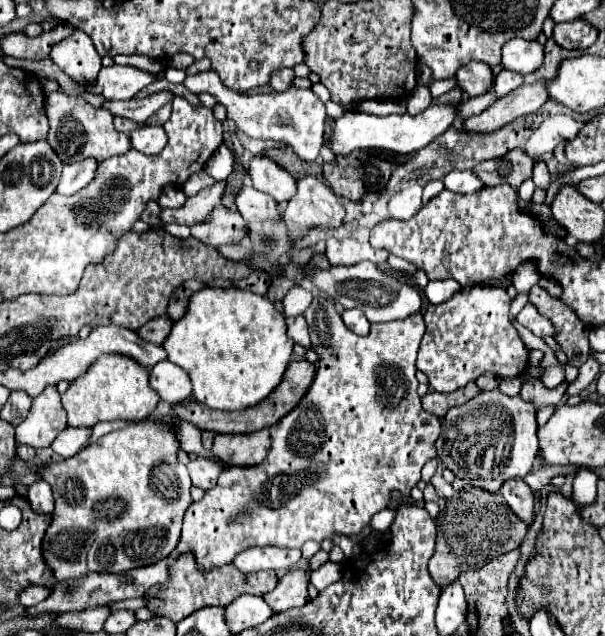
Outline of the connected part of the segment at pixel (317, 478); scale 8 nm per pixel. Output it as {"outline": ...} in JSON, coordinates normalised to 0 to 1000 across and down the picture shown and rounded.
{"outline":[[[519,469],[516,481],[502,491],[502,500],[512,513],[516,550],[529,566],[522,569],[519,597],[493,638],[460,667],[446,670],[450,704],[440,723],[410,736],[390,733],[364,745],[357,764],[344,770],[331,789],[321,789],[307,802],[301,846],[278,881],[205,903],[145,903],[145,909],[132,909],[132,915],[93,915],[93,925],[73,947],[46,956],[50,969],[60,969],[63,962],[126,962],[149,953],[175,953],[179,947],[231,940],[248,921],[271,915],[278,909],[284,877],[314,862],[321,865],[331,893],[347,896],[350,890],[380,887],[390,871],[417,858],[499,862],[502,852],[529,852],[545,846],[552,836],[582,843],[608,827],[621,805],[638,799],[648,770],[658,770],[671,783],[678,780],[678,770],[694,755],[698,733],[721,717],[717,695],[727,686],[727,657],[698,645],[694,623],[688,616],[691,597],[684,591],[684,569],[704,519],[698,494],[688,491],[641,509],[615,509],[608,528],[582,525],[569,513],[545,469]]]}

